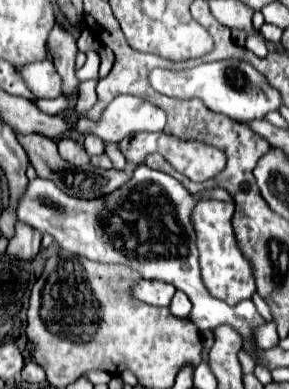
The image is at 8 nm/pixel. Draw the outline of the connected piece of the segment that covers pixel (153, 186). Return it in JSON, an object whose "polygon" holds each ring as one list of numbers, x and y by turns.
{"polygon":[[138,165,128,181,112,195,100,199,76,199,60,191,52,181,34,179,20,199,18,219,40,233,52,235,58,245,70,253,84,255,92,261,122,263,134,267,144,279,158,279,172,283,184,291,192,301,190,319,200,331,212,331,218,325,232,325,244,340,257,347,253,330,265,323,252,300,242,301,236,307,212,297,200,287,200,267,196,235,190,223,190,211,196,199,170,175]]}

